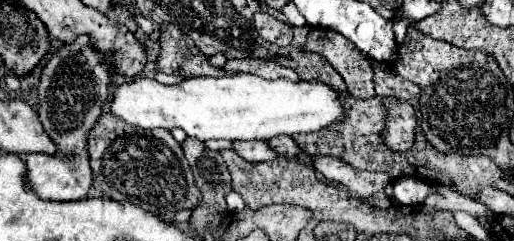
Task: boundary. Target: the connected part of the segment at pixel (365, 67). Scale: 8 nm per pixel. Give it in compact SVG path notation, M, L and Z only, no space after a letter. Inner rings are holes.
M312 28L304 48L324 56L334 66L334 70L344 78L350 96L362 100L374 96L372 58L362 54L348 38L334 30Z

